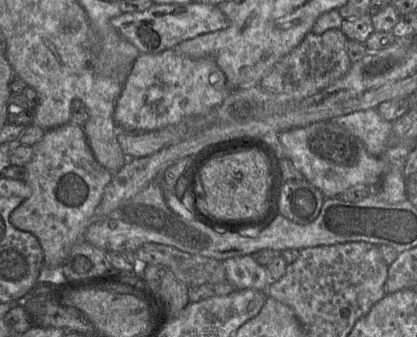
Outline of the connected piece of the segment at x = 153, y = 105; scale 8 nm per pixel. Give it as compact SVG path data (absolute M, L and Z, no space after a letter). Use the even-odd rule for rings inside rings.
M173 49L158 54L141 53L123 84L114 120L121 131L145 132L209 113L230 94L226 77L212 58L188 58Z

